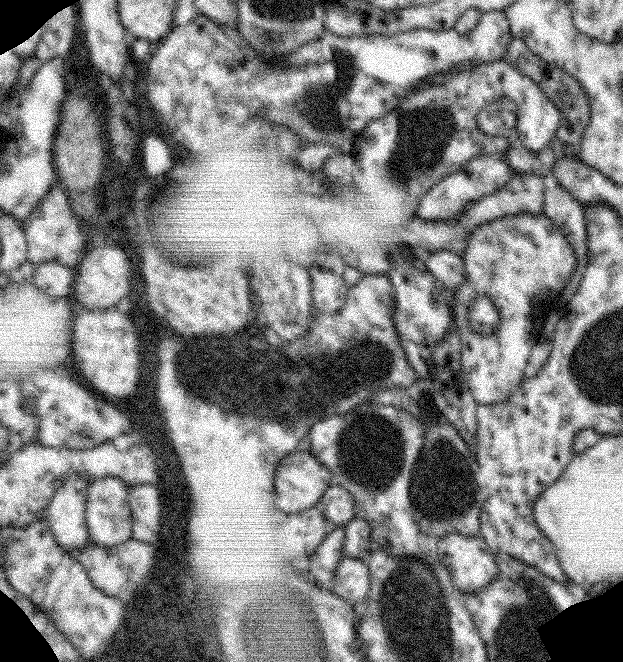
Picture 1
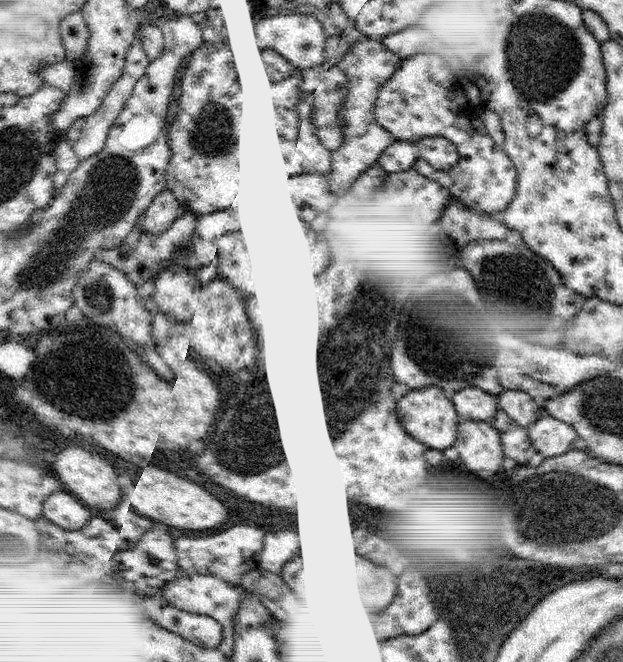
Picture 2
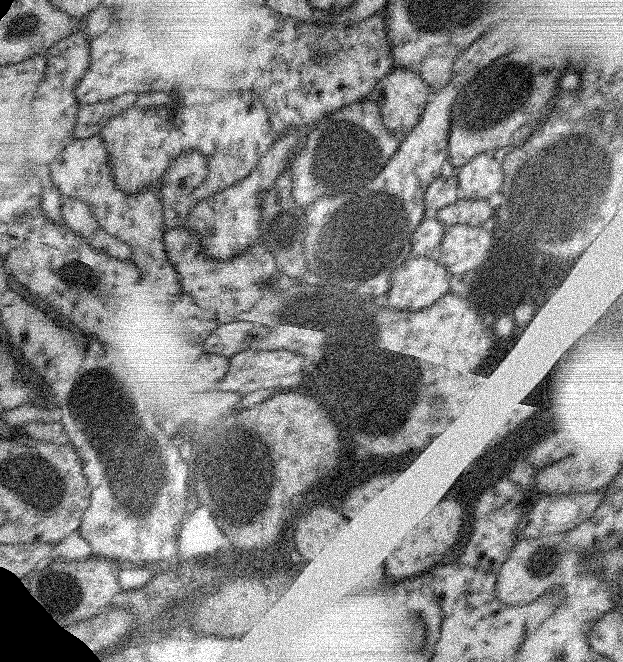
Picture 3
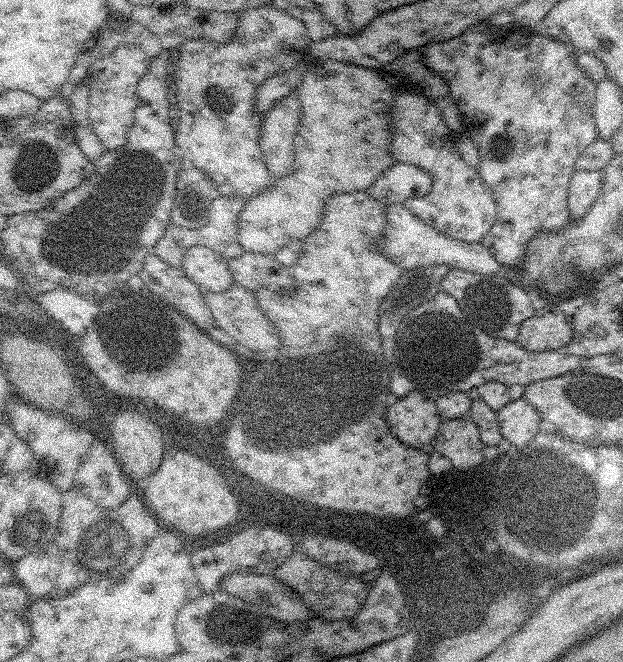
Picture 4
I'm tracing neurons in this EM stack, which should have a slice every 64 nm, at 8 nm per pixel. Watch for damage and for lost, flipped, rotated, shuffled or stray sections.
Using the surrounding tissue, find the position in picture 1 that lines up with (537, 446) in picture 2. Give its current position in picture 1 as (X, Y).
(333, 579)

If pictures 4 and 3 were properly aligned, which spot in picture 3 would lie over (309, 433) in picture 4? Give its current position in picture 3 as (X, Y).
(404, 387)

